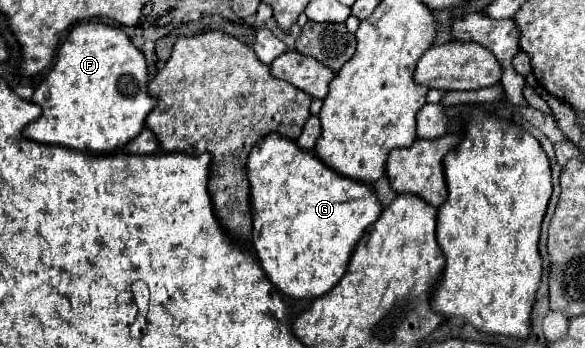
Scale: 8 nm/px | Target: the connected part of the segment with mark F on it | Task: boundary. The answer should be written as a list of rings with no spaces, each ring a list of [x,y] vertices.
[[[102,22],[76,24],[58,48],[50,74],[32,94],[32,102],[42,108],[42,116],[24,128],[24,138],[80,152],[118,152],[140,134],[148,112],[156,104],[148,96],[146,84],[144,54],[120,28]]]

